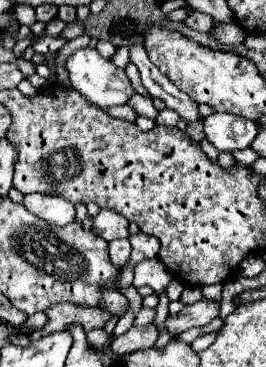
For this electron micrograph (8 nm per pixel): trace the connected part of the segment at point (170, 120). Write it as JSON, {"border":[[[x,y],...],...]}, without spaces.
{"border":[[[163,110],[163,112],[159,112],[157,124],[163,124],[163,126],[177,126],[177,128],[181,128],[182,131],[184,131],[185,126],[187,126],[173,110]]]}

